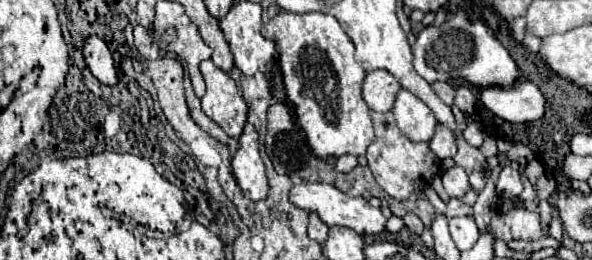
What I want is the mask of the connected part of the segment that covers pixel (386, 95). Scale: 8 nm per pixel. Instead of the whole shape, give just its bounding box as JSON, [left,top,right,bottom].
[363,71,399,113]

